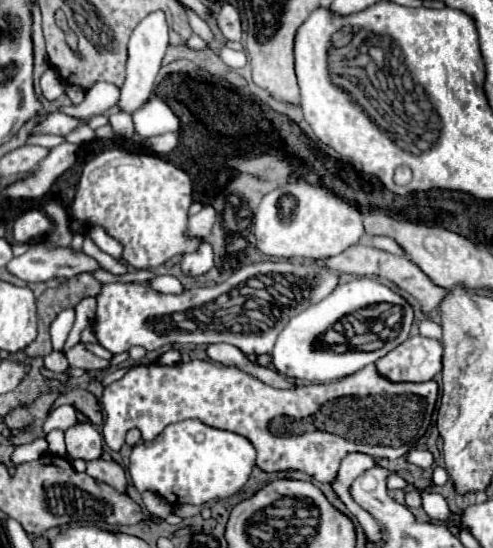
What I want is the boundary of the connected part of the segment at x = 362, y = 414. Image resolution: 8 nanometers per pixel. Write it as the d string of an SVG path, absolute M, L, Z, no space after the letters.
M195 359L191 363L179 363L173 367L149 363L129 369L123 379L105 387L101 397L101 405L107 415L103 423L103 439L109 449L119 451L125 443L125 433L133 427L141 431L145 441L151 441L171 423L185 419L199 419L205 425L227 429L249 439L257 449L257 465L263 471L297 469L313 477L315 481L333 483L339 471L339 463L351 451L361 451L371 457L399 459L409 449L413 449L431 423L435 401L437 401L435 381L391 383L377 373L375 365L367 365L365 369L349 377L325 385L301 385L285 391L265 385L263 381L255 379L253 375L237 367L229 367L213 361Z

